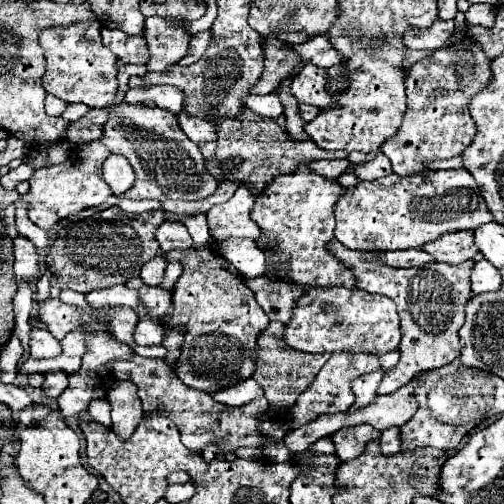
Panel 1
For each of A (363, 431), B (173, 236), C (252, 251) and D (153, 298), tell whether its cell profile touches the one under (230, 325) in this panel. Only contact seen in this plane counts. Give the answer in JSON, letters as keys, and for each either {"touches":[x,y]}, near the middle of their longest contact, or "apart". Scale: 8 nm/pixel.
{"A":"apart","B":{"touches":[177,249]},"C":{"touches":[229,262]},"D":{"touches":[170,308]}}

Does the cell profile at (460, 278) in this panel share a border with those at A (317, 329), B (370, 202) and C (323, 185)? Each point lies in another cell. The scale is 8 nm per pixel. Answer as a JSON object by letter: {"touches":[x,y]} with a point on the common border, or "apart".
{"A":{"touches":[398,318]},"B":{"touches":[353,249]},"C":{"touches":[342,261]}}

